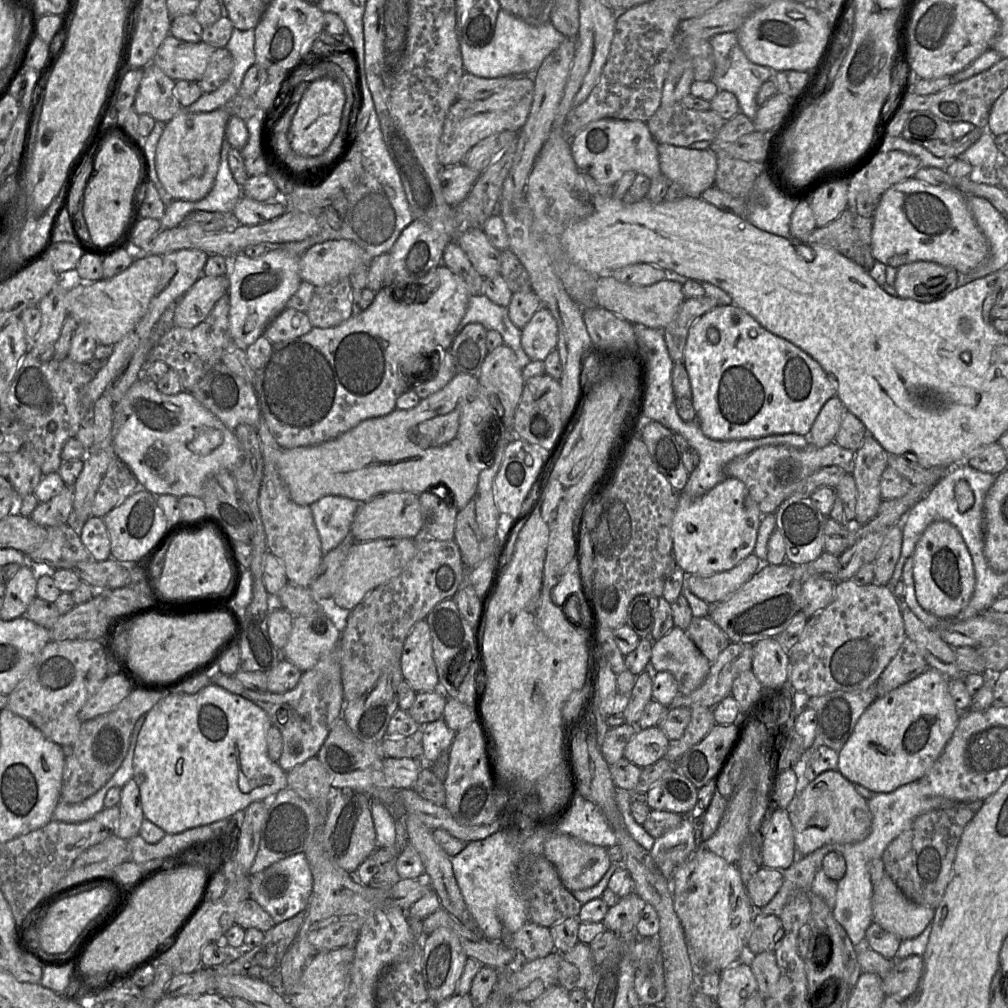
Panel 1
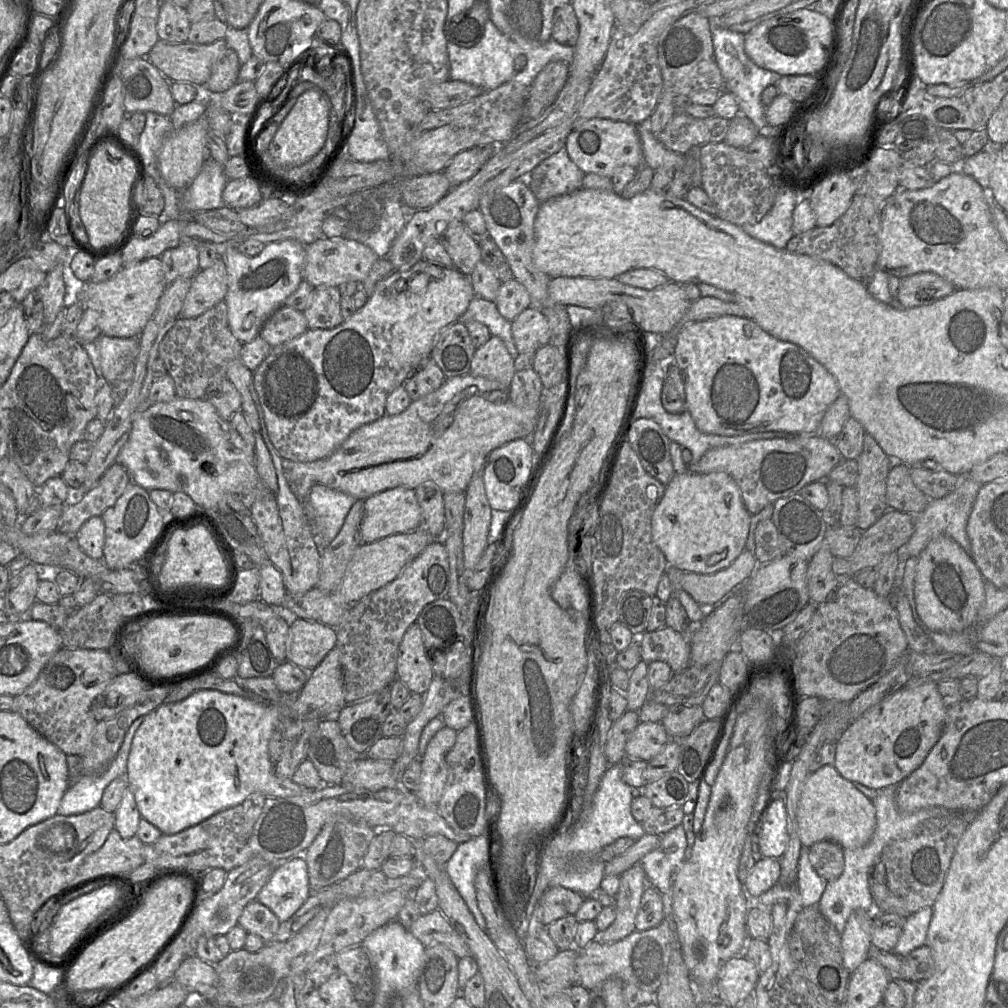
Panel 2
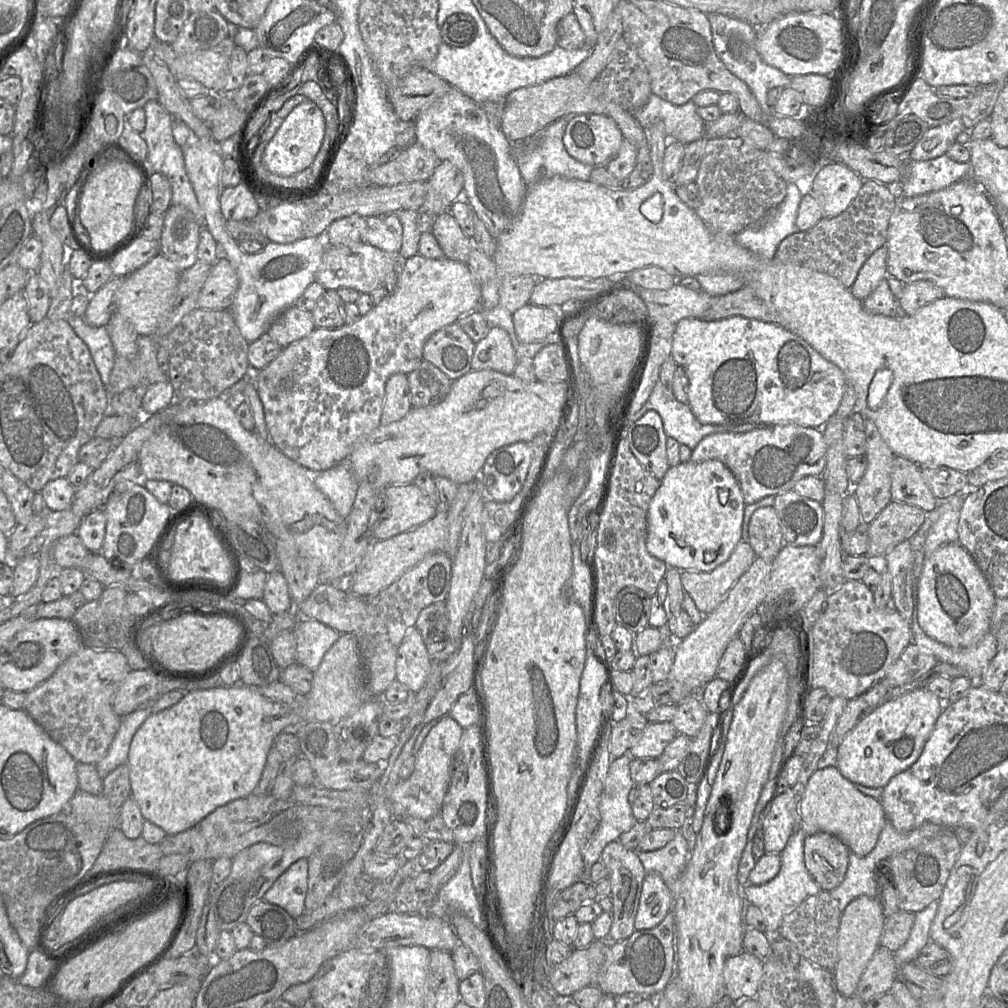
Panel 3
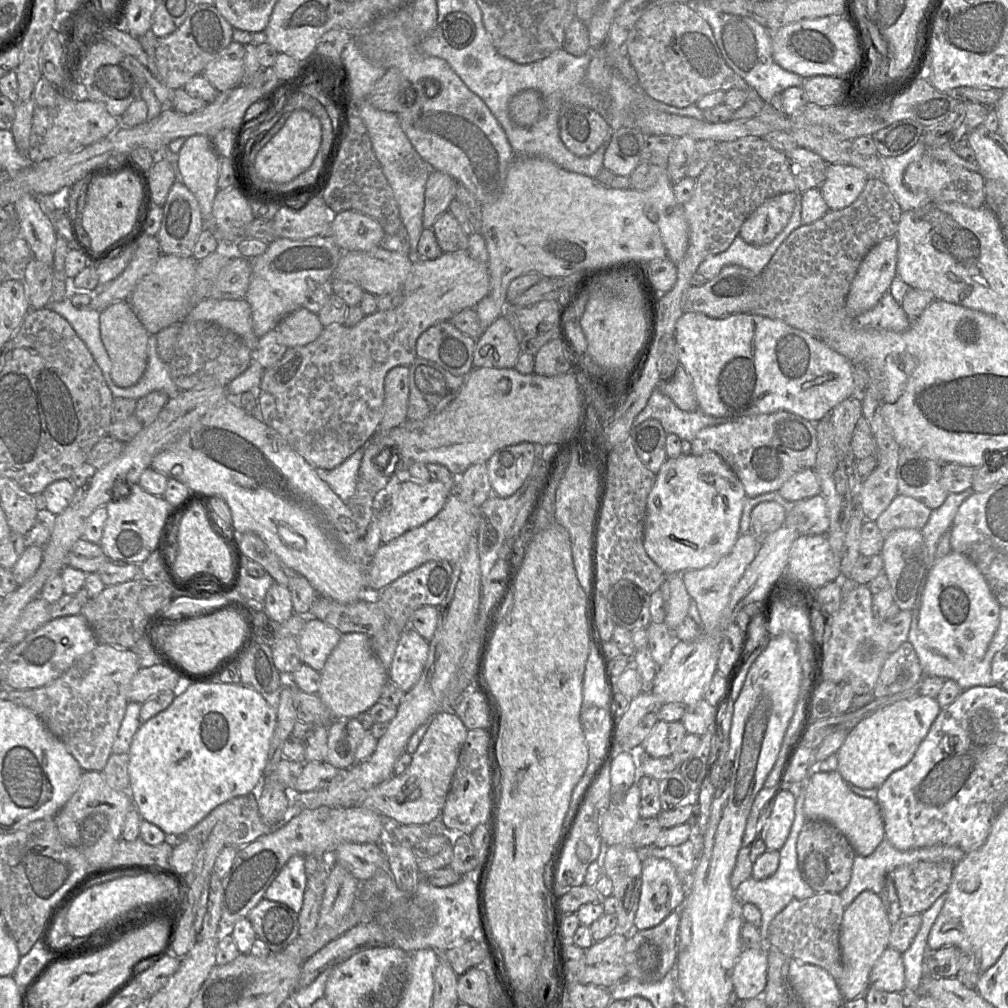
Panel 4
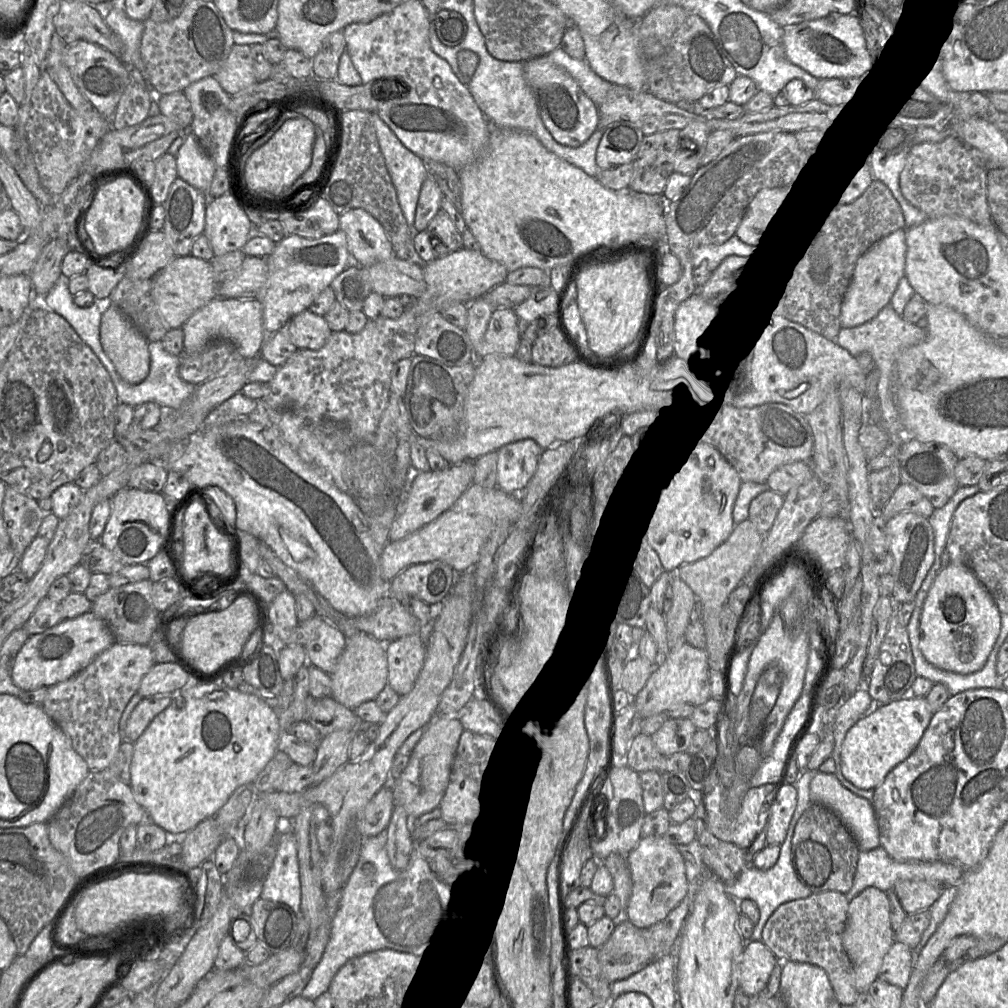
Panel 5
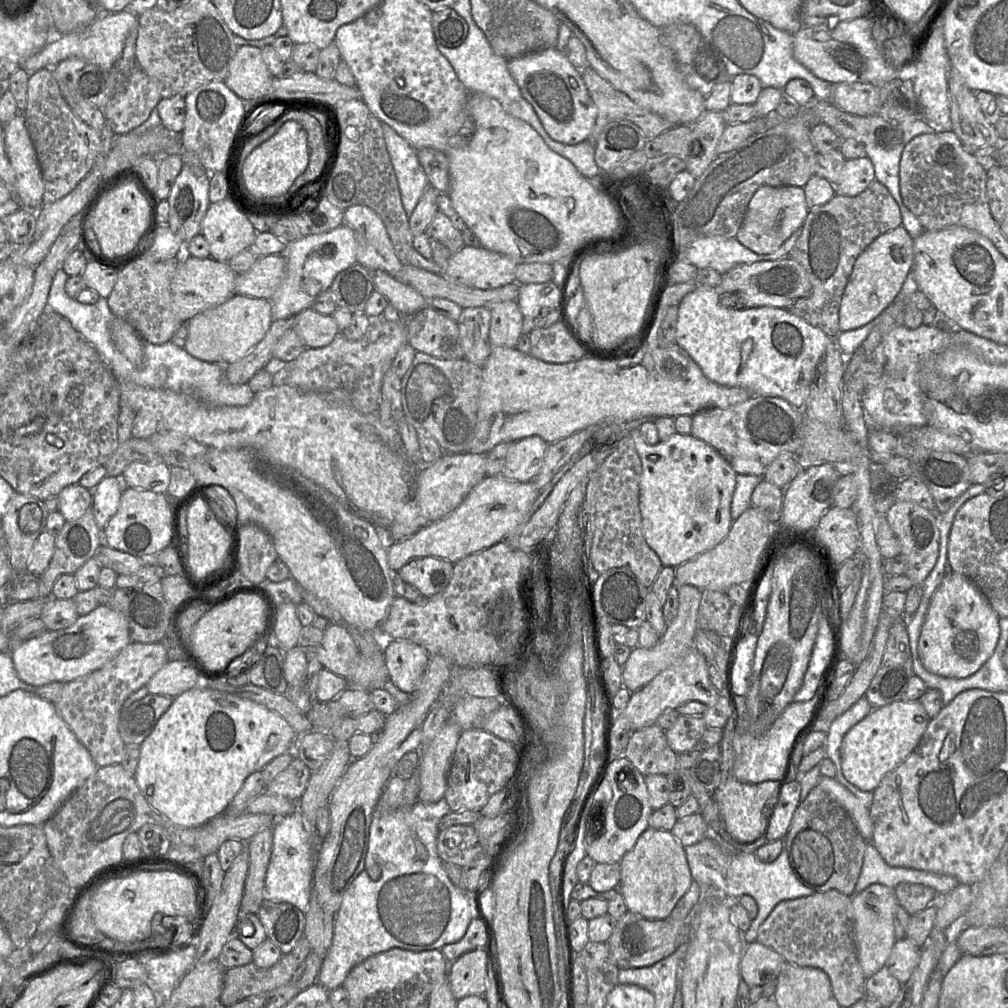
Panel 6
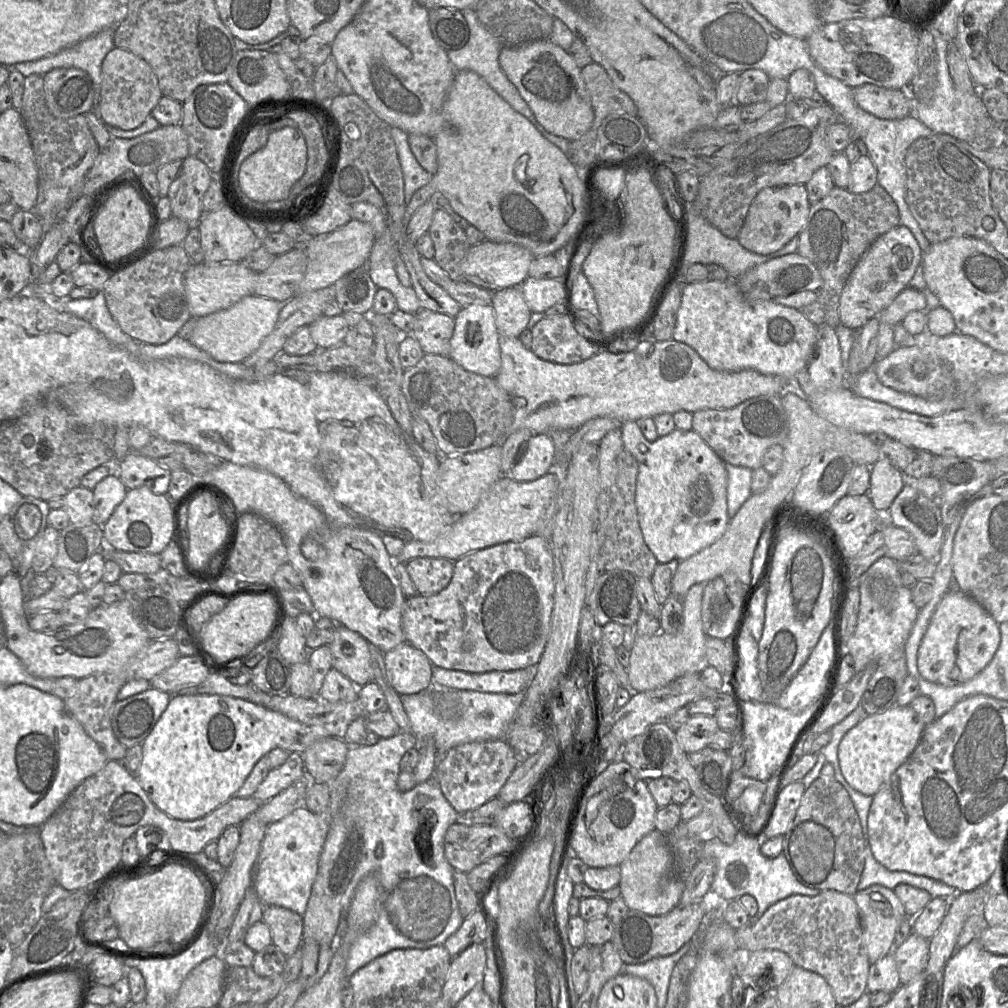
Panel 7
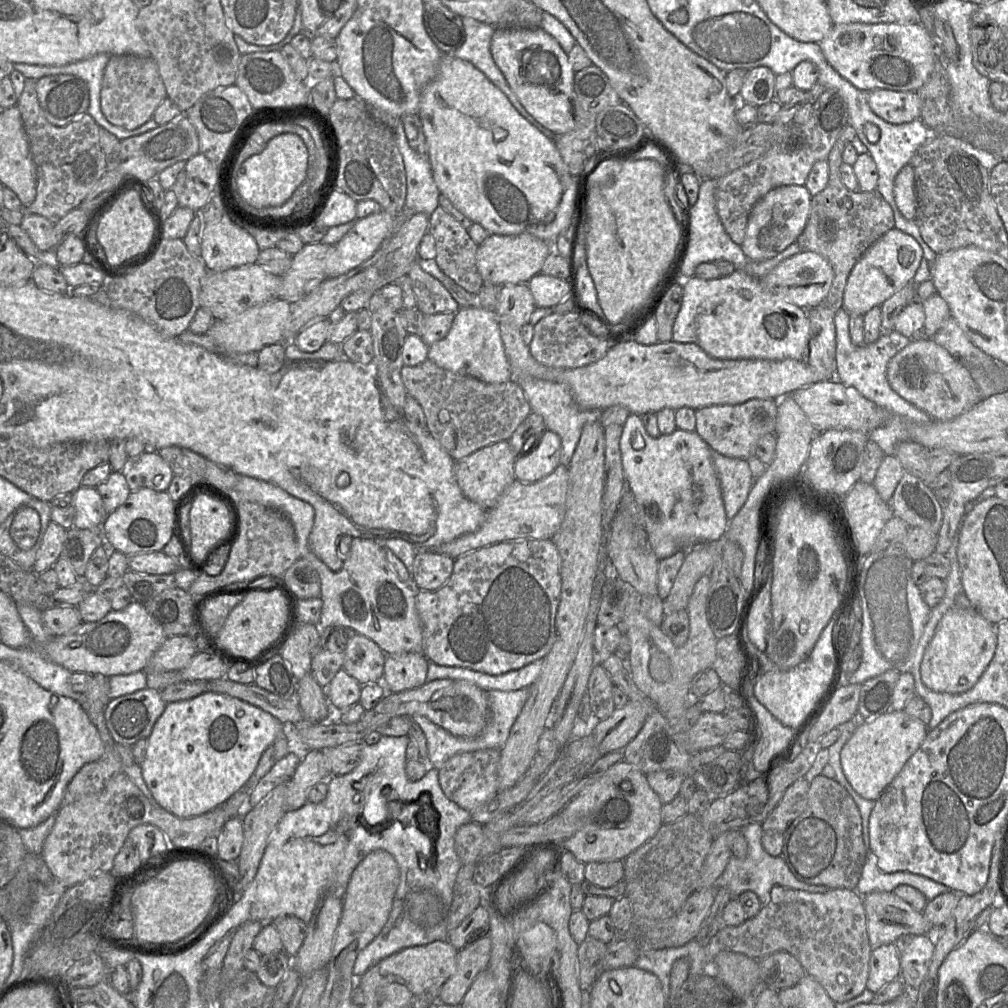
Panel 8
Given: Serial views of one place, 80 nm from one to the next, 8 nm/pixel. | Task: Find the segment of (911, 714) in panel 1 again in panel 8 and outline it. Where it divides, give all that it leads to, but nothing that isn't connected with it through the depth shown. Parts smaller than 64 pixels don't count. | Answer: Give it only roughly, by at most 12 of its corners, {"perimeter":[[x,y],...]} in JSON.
{"perimeter":[[890,710],[840,752],[858,795],[875,801],[928,733]]}

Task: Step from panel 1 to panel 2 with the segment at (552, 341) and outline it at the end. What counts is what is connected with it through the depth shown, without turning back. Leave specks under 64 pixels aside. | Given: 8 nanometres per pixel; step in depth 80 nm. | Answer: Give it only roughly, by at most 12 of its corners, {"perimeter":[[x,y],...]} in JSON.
{"perimeter":[[534,306],[511,322],[519,354],[535,354],[551,337]]}

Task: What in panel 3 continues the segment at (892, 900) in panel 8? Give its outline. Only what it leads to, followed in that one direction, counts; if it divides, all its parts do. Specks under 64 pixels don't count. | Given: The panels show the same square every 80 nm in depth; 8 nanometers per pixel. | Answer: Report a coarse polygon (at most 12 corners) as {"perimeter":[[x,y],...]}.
{"perimeter":[[876,897],[842,912],[833,972],[841,999],[854,996],[880,947],[884,919]]}

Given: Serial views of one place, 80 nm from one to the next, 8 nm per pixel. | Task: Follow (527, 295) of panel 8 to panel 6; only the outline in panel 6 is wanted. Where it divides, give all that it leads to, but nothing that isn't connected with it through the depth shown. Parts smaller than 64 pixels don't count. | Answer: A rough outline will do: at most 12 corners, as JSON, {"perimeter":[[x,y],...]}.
{"perimeter":[[517,301],[489,309],[492,348],[516,348],[524,316]]}

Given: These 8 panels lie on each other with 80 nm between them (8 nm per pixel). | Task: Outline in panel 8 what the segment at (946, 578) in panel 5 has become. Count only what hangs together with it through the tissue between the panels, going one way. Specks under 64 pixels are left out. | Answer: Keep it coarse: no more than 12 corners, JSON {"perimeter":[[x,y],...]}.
{"perimeter":[[950,608],[920,665],[934,692],[970,690],[991,662],[996,627]]}

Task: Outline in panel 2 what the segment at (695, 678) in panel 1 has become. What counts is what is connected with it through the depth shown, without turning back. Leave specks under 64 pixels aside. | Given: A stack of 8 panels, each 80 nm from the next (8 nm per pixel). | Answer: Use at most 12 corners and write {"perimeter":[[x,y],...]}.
{"perimeter":[[668,626],[638,638],[648,665],[666,662],[673,673],[690,666],[685,634]]}

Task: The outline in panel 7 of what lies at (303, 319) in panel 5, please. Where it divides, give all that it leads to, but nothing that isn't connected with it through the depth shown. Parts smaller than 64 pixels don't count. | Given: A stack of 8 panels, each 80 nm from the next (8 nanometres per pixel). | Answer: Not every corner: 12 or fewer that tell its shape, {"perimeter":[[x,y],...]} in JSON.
{"perimeter":[[322,315],[307,328],[317,349],[343,343],[342,315]]}

